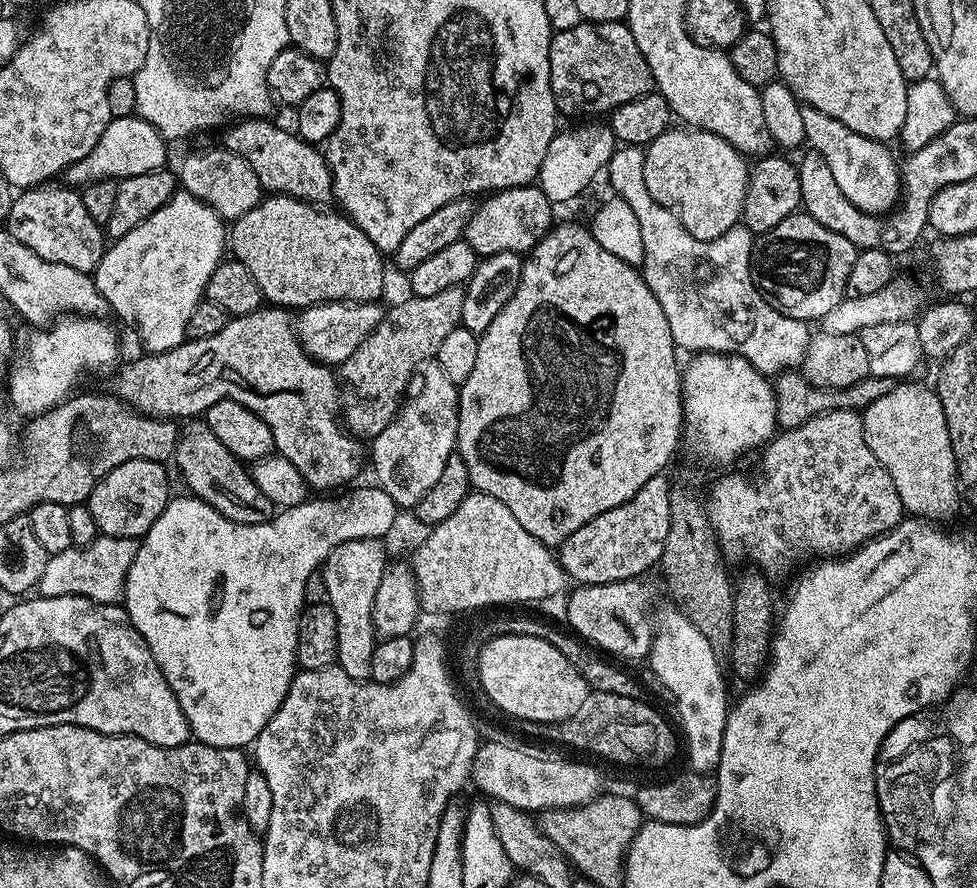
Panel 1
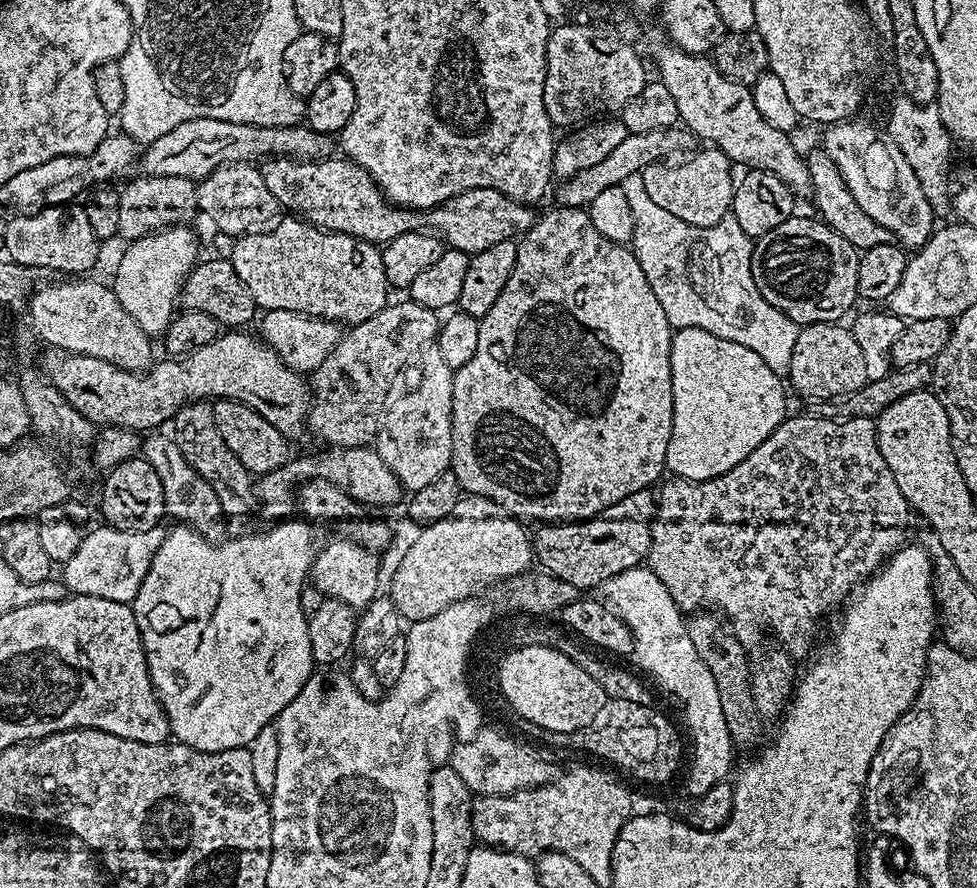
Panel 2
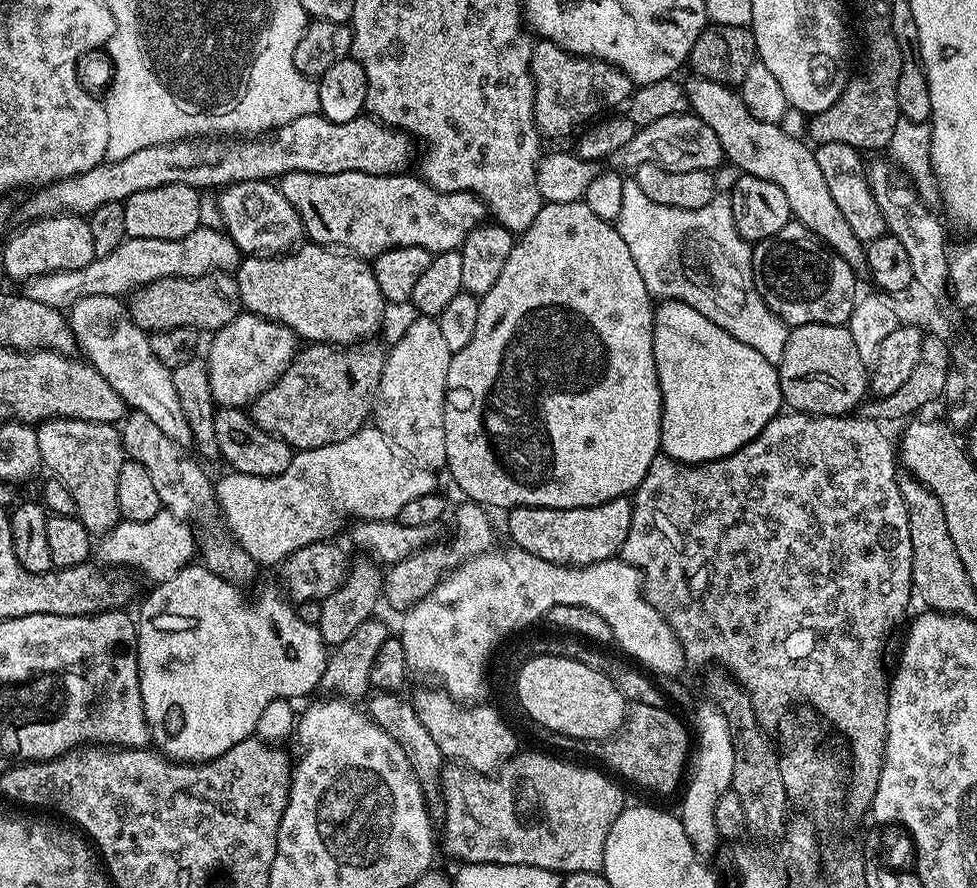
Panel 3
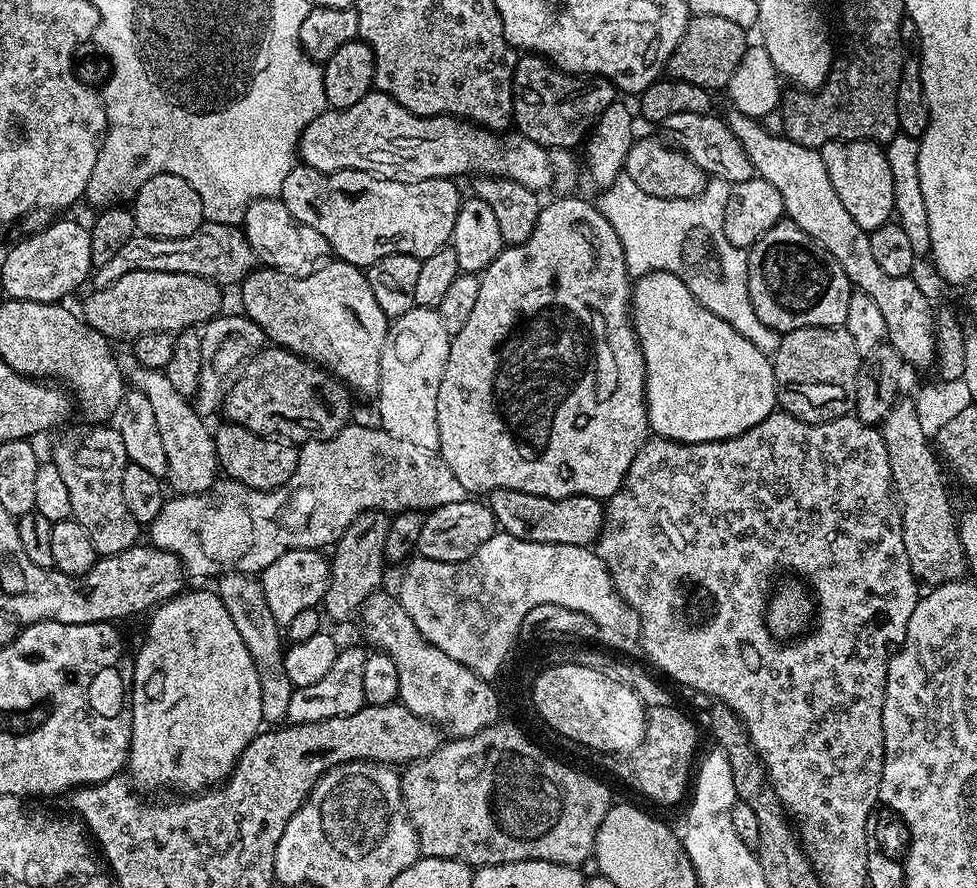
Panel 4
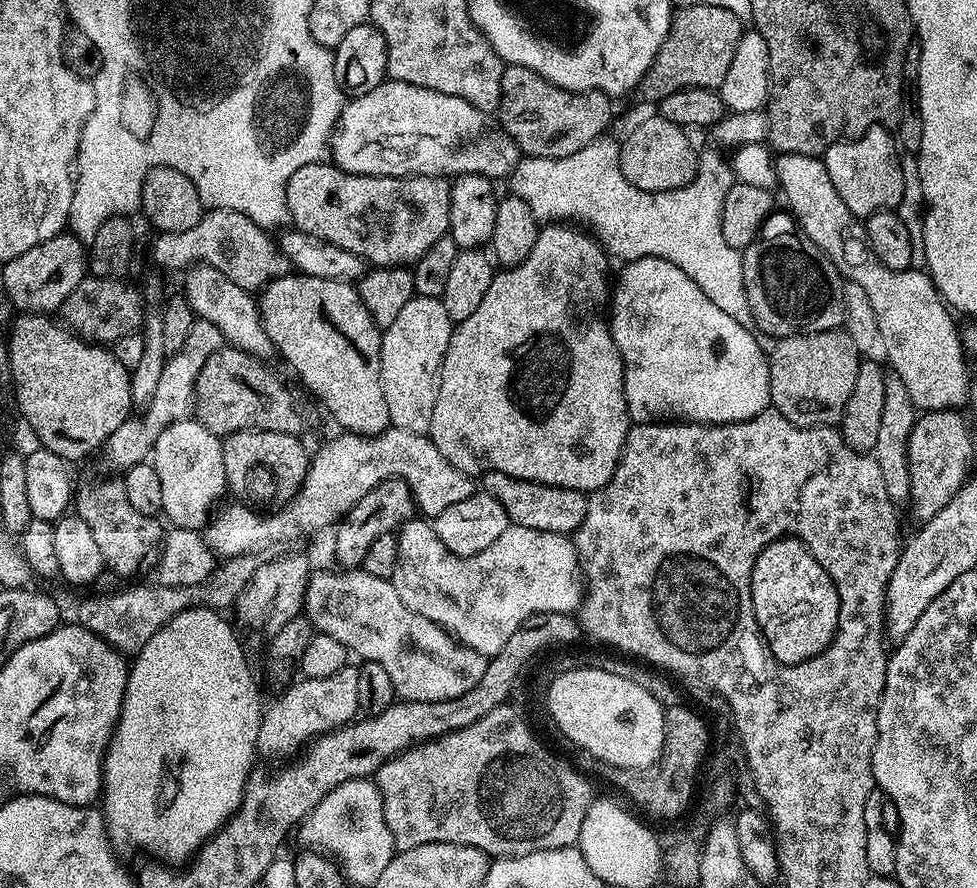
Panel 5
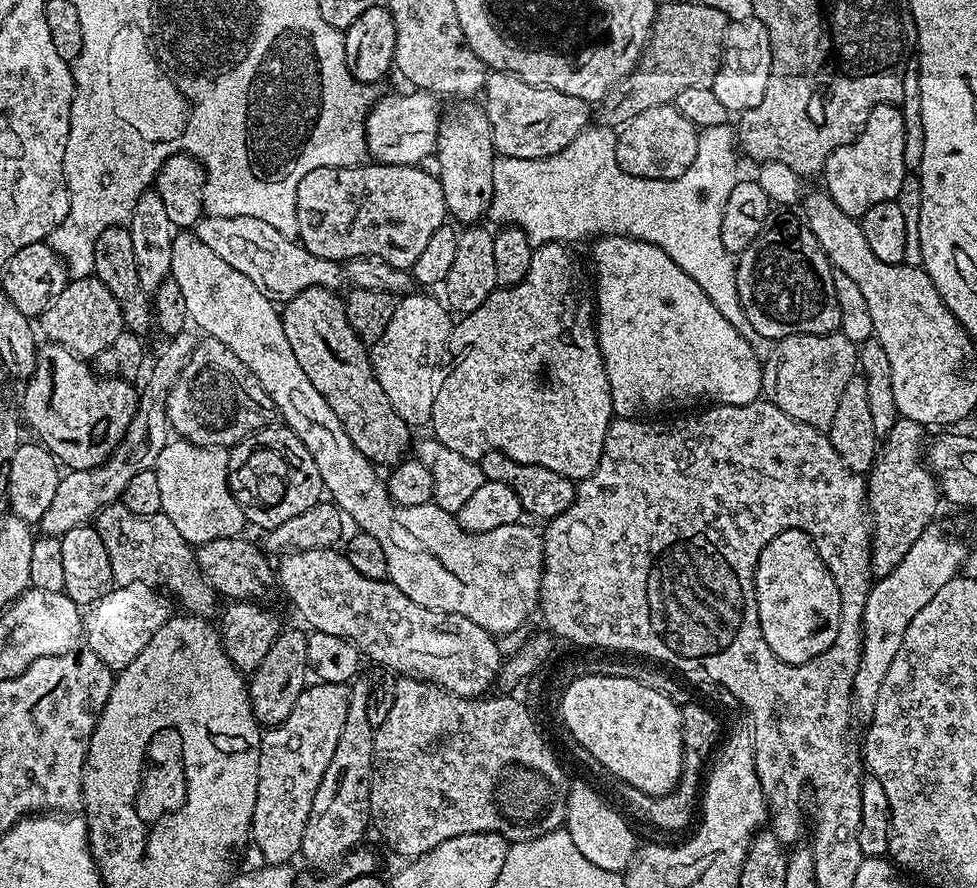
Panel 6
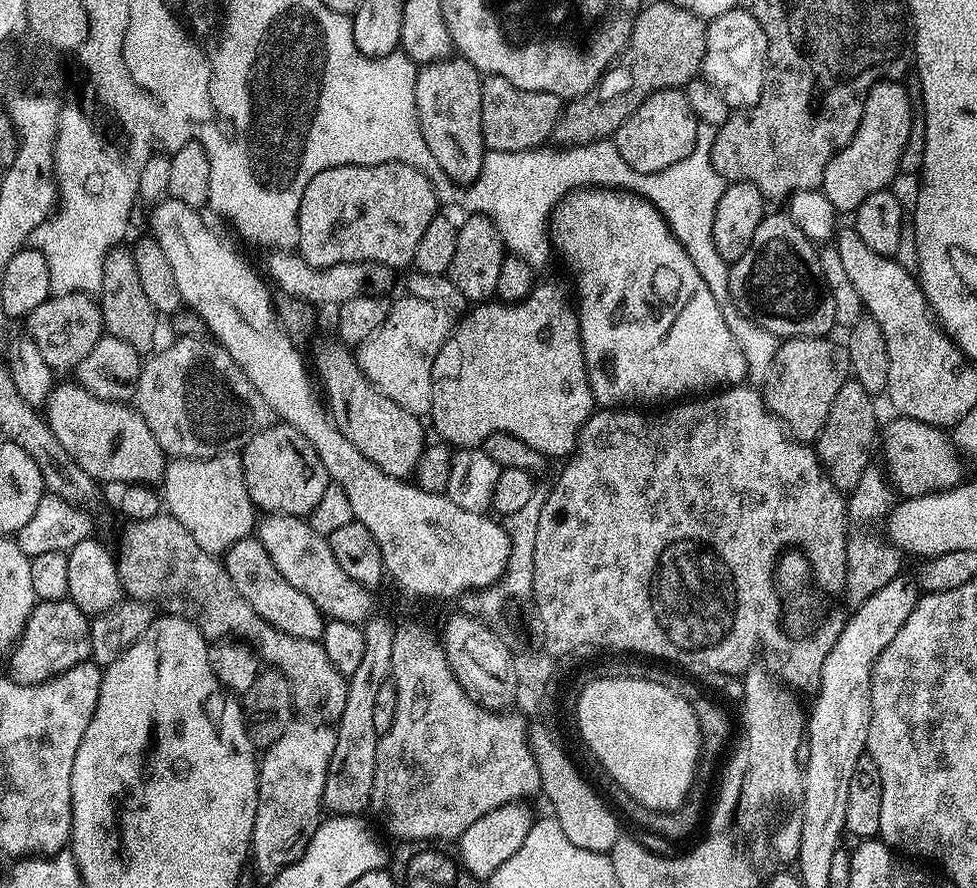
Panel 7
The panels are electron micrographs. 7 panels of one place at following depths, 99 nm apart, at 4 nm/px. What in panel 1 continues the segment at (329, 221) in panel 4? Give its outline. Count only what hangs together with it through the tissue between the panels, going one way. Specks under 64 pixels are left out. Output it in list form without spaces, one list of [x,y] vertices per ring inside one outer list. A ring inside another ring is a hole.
[[[240,118],[233,128],[224,132],[223,147],[238,154],[258,174],[258,182],[265,193],[293,196],[317,206],[327,205],[333,199],[332,175],[328,159],[317,145],[307,144],[295,131],[279,128],[268,118]],[[538,186],[502,188],[499,192],[485,195],[481,200],[484,201],[475,205],[463,234],[463,239],[476,251],[477,257],[503,252],[527,254],[554,226],[554,205]]]

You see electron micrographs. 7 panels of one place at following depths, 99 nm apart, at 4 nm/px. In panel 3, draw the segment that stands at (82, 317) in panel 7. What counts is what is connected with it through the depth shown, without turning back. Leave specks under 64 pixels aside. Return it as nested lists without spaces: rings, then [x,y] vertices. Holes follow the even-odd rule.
[[[211,272],[194,278],[156,280],[152,284],[145,284],[131,300],[132,320],[149,334],[178,326],[215,334],[226,326],[226,322],[234,322],[242,310],[236,277],[226,272]]]

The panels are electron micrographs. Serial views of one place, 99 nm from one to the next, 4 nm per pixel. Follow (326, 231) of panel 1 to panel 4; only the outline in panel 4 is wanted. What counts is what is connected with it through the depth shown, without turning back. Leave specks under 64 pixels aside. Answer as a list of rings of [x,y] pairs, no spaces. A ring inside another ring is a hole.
[[[335,258],[315,267],[307,274],[280,272],[277,268],[257,267],[248,273],[238,285],[243,315],[250,317],[273,345],[288,348],[296,356],[303,356],[320,365],[329,376],[336,377],[345,388],[357,397],[375,397],[380,390],[380,359],[382,346],[386,346],[386,334],[390,317],[382,314],[370,290],[367,275],[361,269]]]

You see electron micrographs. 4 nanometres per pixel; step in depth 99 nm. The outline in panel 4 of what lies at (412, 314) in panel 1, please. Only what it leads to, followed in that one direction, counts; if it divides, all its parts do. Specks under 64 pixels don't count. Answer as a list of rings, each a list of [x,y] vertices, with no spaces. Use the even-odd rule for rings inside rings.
[[[264,346],[227,385],[222,413],[227,423],[303,446],[317,438],[328,440],[347,428],[353,419],[351,399],[349,389],[320,365],[294,355],[288,348]]]

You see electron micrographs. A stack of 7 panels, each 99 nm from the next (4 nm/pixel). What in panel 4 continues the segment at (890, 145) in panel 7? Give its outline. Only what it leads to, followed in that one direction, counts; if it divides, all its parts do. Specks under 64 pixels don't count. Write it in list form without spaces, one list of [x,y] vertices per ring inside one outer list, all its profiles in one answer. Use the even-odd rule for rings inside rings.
[[[835,140],[818,149],[822,162],[826,162],[830,183],[838,193],[842,206],[864,232],[878,230],[889,223],[895,213],[894,177],[887,161],[887,154],[875,140]]]

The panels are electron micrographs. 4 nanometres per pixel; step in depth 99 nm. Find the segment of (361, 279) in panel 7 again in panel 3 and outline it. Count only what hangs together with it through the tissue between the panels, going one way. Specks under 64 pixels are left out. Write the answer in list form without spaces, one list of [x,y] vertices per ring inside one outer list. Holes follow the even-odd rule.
[[[198,227],[186,234],[186,238],[173,240],[126,238],[118,250],[110,250],[110,254],[105,256],[95,256],[86,262],[86,266],[78,266],[78,270],[58,270],[30,277],[23,281],[22,295],[34,298],[34,302],[43,302],[45,306],[67,310],[74,302],[90,298],[94,294],[127,297],[133,290],[139,290],[156,280],[194,278],[211,272],[232,274],[240,267],[241,259],[239,246],[219,227]]]

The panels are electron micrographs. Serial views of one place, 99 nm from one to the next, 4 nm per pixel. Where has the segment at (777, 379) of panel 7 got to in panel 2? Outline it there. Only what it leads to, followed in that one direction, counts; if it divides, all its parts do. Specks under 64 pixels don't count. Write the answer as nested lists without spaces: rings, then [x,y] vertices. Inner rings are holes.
[[[840,322],[803,325],[798,342],[794,342],[794,354],[790,358],[786,380],[791,391],[793,388],[798,395],[809,396],[813,402],[849,396],[868,383],[862,350],[858,342],[854,342],[851,327]]]

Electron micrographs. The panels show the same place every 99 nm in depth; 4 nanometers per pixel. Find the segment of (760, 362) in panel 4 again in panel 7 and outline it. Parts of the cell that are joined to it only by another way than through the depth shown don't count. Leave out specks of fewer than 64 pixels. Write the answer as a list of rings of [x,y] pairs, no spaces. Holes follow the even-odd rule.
[[[577,188],[575,192],[570,192],[561,198],[558,206],[553,210],[550,221],[550,239],[559,259],[560,256],[564,259],[565,266],[572,271],[572,276],[576,279],[574,296],[578,301],[584,361],[593,401],[601,409],[616,410],[621,406],[632,406],[635,405],[632,404],[635,400],[640,403],[637,404],[640,406],[664,406],[669,402],[679,401],[689,394],[700,394],[705,390],[719,389],[721,386],[740,386],[748,380],[746,358],[742,354],[738,342],[734,342],[734,338],[730,334],[730,326],[726,326],[726,318],[722,314],[714,294],[710,294],[710,286],[706,286],[706,282],[702,282],[702,274],[698,274],[698,269],[694,266],[690,254],[684,249],[682,242],[678,242],[678,238],[665,222],[664,215],[649,200],[643,200],[636,193],[626,192],[619,188]]]

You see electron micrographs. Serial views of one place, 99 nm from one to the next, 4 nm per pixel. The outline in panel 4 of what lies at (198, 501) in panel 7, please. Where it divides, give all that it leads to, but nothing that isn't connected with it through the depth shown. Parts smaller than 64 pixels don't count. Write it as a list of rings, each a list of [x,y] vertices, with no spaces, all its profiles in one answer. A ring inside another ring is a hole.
[[[131,354],[121,355],[118,361],[127,383],[133,389],[144,392],[146,398],[150,398],[150,406],[154,406],[154,418],[158,422],[158,434],[162,434],[162,446],[166,449],[166,462],[168,463],[166,480],[170,488],[170,483],[172,483],[173,489],[171,488],[171,491],[176,494],[199,494],[211,488],[218,479],[216,441],[214,439],[213,429],[211,427],[208,429],[204,425],[207,424],[205,417],[196,411],[187,397],[178,394],[178,390],[174,390],[170,378],[166,378],[166,374],[161,369],[139,367],[136,363],[136,357]]]

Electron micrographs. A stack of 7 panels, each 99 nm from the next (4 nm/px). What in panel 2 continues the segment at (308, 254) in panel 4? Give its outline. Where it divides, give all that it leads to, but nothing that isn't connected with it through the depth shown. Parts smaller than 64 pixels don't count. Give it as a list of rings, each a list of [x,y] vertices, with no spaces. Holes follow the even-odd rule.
[[[255,163],[227,164],[216,168],[196,186],[196,207],[208,215],[208,220],[220,232],[231,238],[247,236],[249,232],[271,225],[281,215],[278,198],[270,194],[266,178],[262,178]]]

